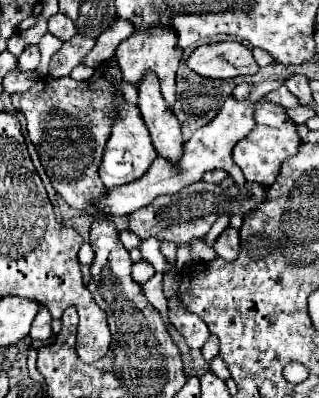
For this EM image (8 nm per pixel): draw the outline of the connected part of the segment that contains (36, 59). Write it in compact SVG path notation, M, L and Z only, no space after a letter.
M26 45L24 53L18 57L18 67L22 71L34 71L40 63L40 49L38 45Z

